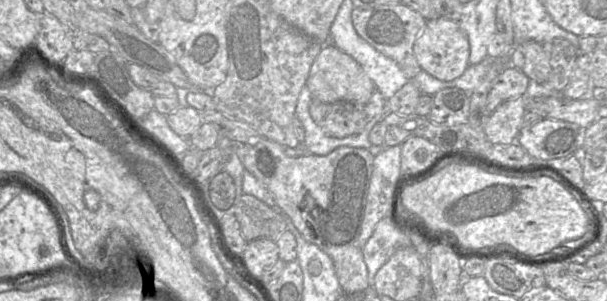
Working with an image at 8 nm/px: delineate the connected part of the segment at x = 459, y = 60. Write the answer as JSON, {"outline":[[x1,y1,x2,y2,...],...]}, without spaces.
{"outline":[[445,17,427,21,414,43,413,50,422,70,442,81,455,80,470,65,470,47,466,33,459,22]]}

